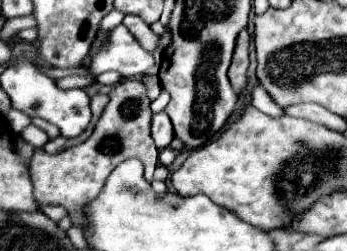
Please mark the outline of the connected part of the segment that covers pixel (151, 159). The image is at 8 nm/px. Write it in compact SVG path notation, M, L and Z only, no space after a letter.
M137 78L123 80L123 88L113 88L109 94L109 104L103 110L103 116L99 118L93 134L89 140L85 140L79 146L67 148L65 152L59 152L57 156L49 156L43 150L37 150L31 164L29 174L33 182L33 194L43 204L61 204L69 210L69 216L73 224L85 224L85 212L83 208L95 200L109 174L115 170L117 164L129 158L137 158L145 166L145 180L153 182L153 170L157 166L159 150L151 138L151 100L147 98L145 84Z

